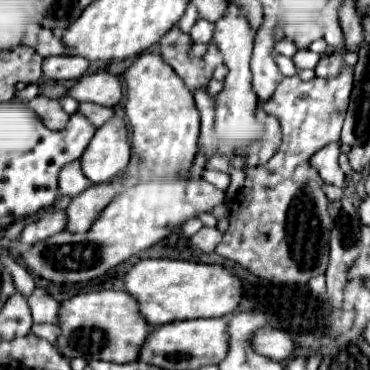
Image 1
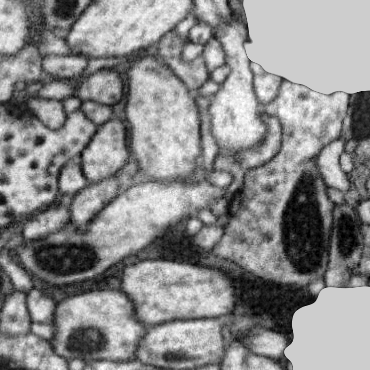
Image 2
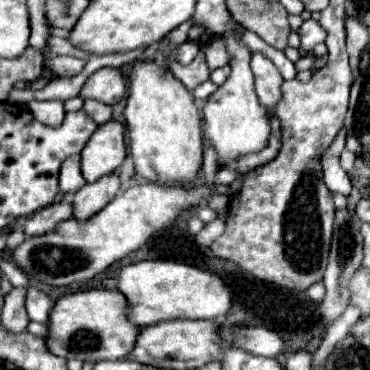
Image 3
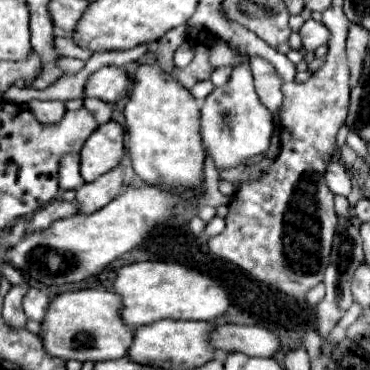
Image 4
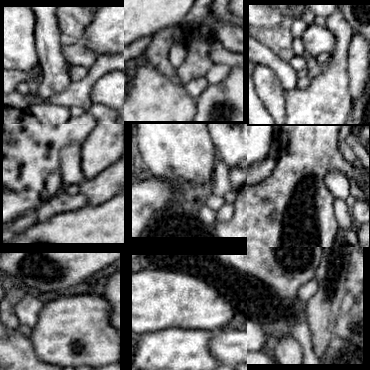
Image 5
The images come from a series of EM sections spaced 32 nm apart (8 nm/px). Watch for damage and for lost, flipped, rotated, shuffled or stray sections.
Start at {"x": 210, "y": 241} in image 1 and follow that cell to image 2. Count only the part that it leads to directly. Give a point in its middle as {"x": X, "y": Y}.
{"x": 212, "y": 234}

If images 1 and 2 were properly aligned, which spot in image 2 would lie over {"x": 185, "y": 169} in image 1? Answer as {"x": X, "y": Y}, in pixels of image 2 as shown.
{"x": 185, "y": 169}

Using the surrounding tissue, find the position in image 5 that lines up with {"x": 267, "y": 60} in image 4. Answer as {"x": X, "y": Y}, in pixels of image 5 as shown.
{"x": 269, "y": 65}

